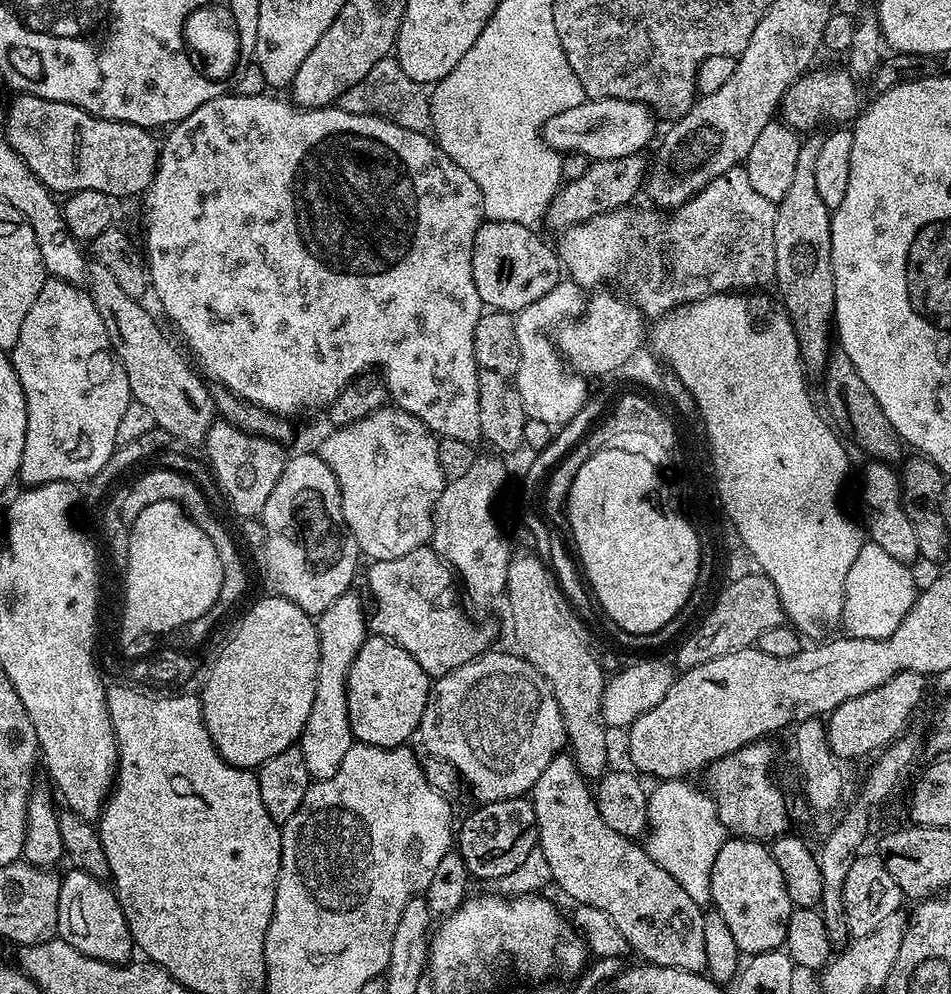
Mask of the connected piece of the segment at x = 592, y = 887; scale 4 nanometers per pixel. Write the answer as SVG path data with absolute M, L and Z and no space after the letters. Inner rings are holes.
M558 754L550 766L542 770L542 778L538 778L530 793L538 826L538 847L544 855L544 863L550 866L555 886L560 887L572 902L589 904L607 914L610 922L622 930L622 938L626 938L629 949L637 952L641 961L703 973L706 969L706 945L702 939L705 909L696 904L694 898L690 898L690 894L686 894L686 890L682 890L682 886L654 862L654 858L650 858L643 843L606 826L599 816L593 789L590 786L588 789L588 784L571 755Z

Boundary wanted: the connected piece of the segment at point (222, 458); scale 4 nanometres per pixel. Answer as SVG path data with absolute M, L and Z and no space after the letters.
M223 418L213 420L202 451L208 455L208 464L238 517L256 518L263 513L266 498L270 498L274 486L278 486L278 478L282 478L286 463L284 448L283 443L268 440L265 436L252 436Z

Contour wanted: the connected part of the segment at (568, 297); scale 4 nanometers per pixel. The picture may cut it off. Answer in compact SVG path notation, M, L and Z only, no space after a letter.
M564 278L554 286L554 290L550 290L550 294L538 298L538 302L530 302L530 306L526 306L523 312L516 316L516 333L520 351L515 378L516 392L520 395L527 419L546 422L553 426L573 423L578 412L589 400L589 381L566 367L553 337L551 340L543 332L544 323L554 319L555 316L583 317L585 303L585 289L575 284L571 278Z

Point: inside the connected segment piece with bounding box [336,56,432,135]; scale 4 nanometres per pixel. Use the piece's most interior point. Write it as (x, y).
(387, 91)

